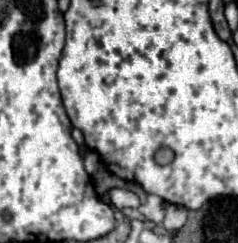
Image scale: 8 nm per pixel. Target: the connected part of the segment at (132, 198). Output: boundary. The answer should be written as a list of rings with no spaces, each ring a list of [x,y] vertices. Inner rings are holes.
[[[113,188],[108,194],[110,204],[119,210],[127,207],[137,208],[141,205],[138,196],[128,189]]]

